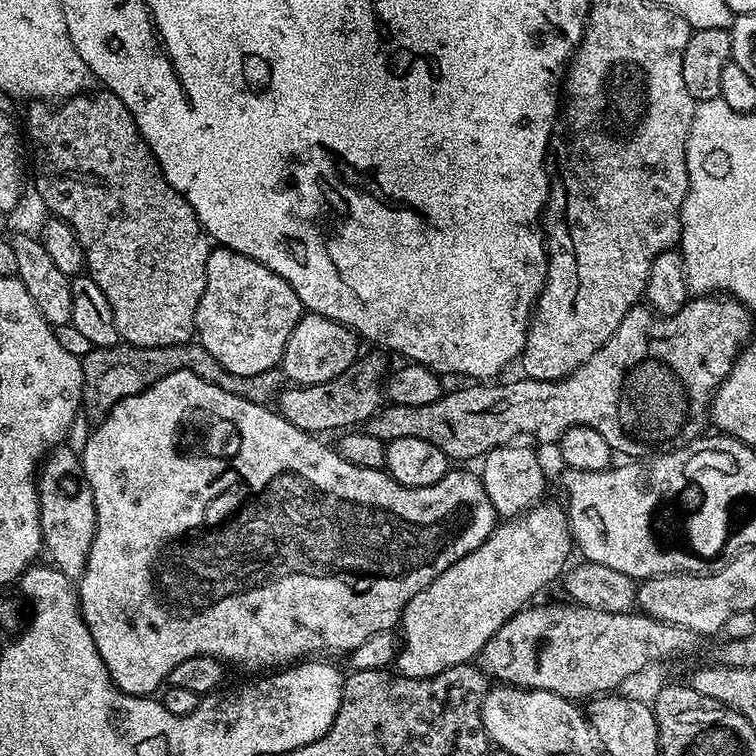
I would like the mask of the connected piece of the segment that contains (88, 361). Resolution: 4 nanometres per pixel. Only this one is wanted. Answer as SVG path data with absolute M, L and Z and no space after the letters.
M198 342L175 344L174 346L158 346L157 348L136 348L132 344L116 343L112 348L93 347L90 354L81 359L84 375L83 415L89 421L99 422L122 398L130 398L158 382L171 372L193 372L206 382L218 386L227 393L254 401L256 404L269 403L281 391L282 376L277 369L263 371L262 374L236 375L230 374Z

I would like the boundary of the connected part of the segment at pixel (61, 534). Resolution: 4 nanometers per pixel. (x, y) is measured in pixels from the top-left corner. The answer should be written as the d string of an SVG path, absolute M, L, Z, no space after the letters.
M67 446L53 448L38 472L36 489L40 499L40 525L44 539L43 551L51 563L73 582L84 572L86 558L96 533L94 494L83 474L84 461Z

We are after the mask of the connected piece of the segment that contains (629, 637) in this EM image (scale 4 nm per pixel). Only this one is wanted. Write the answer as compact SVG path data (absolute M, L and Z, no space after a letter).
M571 602L565 603L565 608L560 604L539 604L513 614L497 630L494 638L490 638L486 646L482 646L478 666L484 671L485 676L504 686L537 688L565 696L573 702L580 702L580 699L583 701L585 698L615 693L619 684L624 684L631 676L638 675L647 664L656 664L659 660L672 660L675 656L688 656L691 652L698 651L702 644L702 637L694 630L654 620L636 610L590 610Z

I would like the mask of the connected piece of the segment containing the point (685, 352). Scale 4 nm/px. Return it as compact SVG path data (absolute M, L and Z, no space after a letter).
M704 294L699 298L689 299L688 303L682 306L682 310L678 310L676 316L660 316L657 318L647 307L637 306L629 310L626 318L622 318L618 330L614 330L612 337L594 354L590 354L590 358L586 358L586 362L582 362L582 366L578 366L578 370L574 370L569 376L564 376L560 380L519 378L520 380L512 380L509 384L472 382L467 385L469 388L456 388L453 392L452 389L445 391L444 395L438 398L438 402L430 402L430 406L402 406L401 404L389 403L387 406L381 407L380 411L368 421L366 431L374 438L385 442L398 438L422 438L422 442L434 442L434 446L438 446L438 450L442 450L442 454L446 454L449 461L452 462L456 462L456 460L479 461L490 450L500 448L503 444L519 441L521 439L519 436L533 436L537 440L537 442L535 441L537 445L555 445L562 438L562 434L566 434L566 430L570 430L574 426L590 426L590 430L598 430L598 434L602 434L602 438L606 438L606 442L612 447L613 453L620 455L621 452L624 458L647 458L661 452L672 452L676 448L686 447L693 440L701 439L705 435L710 424L712 395L730 374L736 357L742 351L742 346L747 345L753 339L752 320L754 320L754 316L753 313L749 312L748 307L745 304L740 304L733 296L727 294Z

